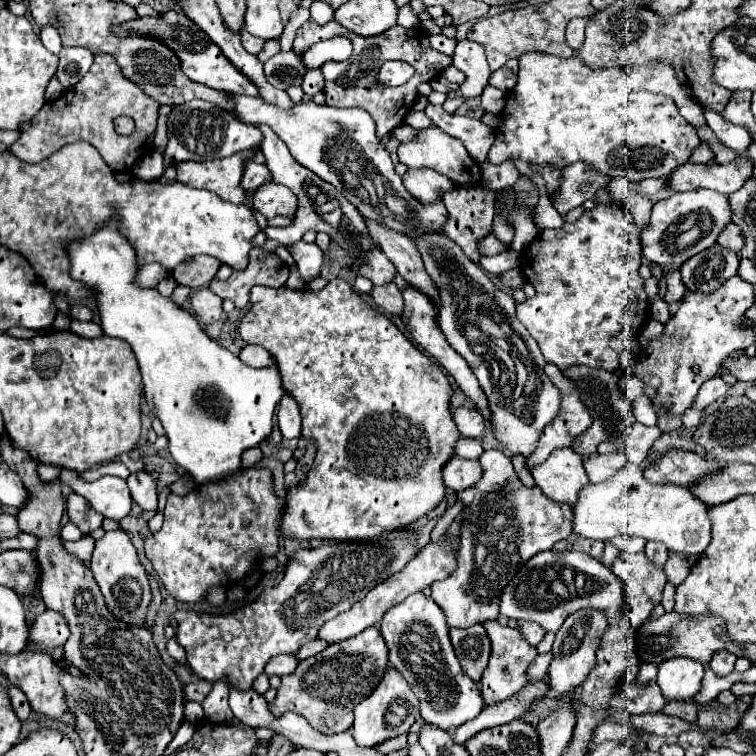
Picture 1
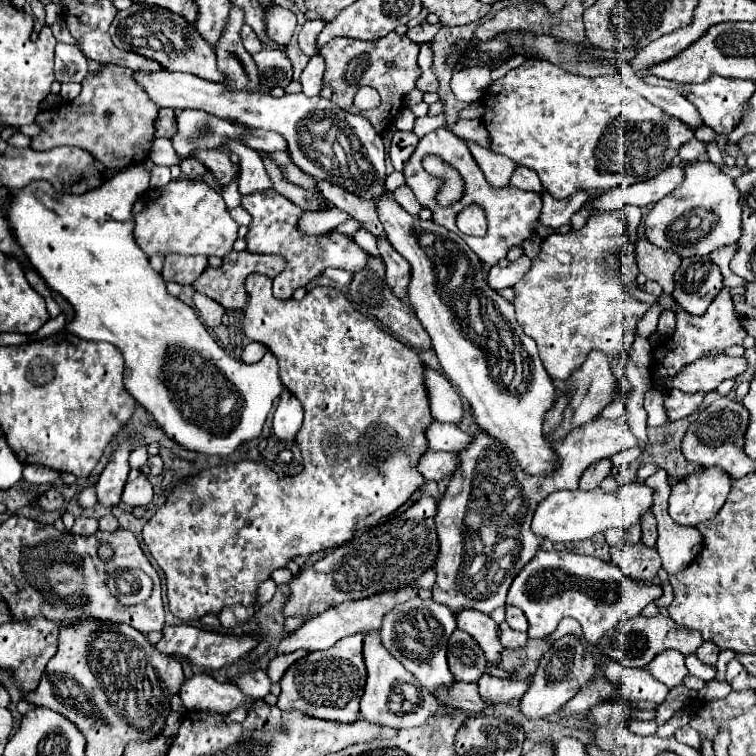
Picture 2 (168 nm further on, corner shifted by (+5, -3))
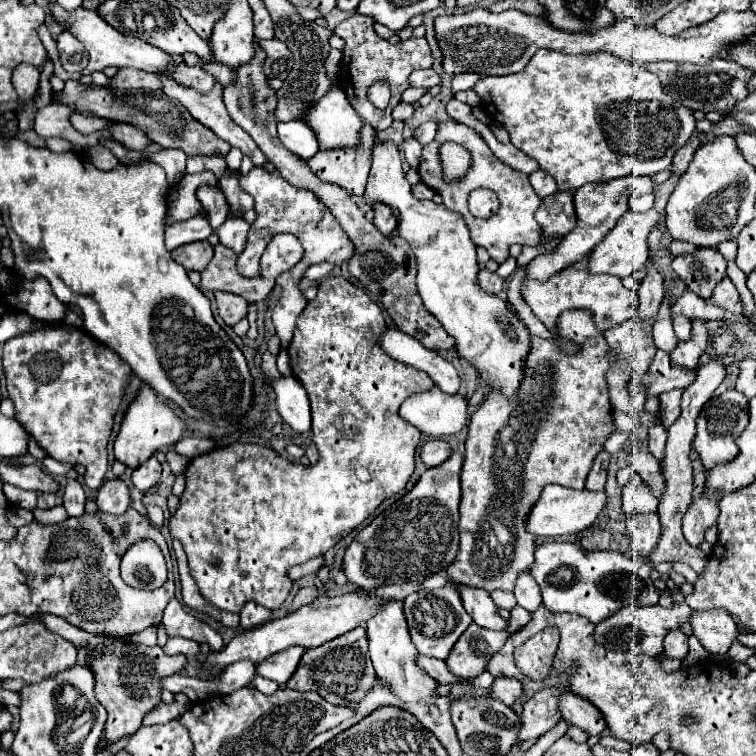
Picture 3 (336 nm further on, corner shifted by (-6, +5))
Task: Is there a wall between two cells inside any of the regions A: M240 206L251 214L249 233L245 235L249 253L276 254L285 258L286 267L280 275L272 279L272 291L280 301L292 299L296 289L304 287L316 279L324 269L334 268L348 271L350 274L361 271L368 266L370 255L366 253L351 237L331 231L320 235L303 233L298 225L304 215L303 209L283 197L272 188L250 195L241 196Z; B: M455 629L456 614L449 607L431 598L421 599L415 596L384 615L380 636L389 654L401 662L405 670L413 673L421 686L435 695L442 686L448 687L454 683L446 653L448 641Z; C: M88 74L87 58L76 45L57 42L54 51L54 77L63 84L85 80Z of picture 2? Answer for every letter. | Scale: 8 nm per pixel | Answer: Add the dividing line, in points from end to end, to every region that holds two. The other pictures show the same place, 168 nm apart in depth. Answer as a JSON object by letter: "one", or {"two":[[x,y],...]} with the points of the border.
{"A":"one","B":"one","C":"one"}

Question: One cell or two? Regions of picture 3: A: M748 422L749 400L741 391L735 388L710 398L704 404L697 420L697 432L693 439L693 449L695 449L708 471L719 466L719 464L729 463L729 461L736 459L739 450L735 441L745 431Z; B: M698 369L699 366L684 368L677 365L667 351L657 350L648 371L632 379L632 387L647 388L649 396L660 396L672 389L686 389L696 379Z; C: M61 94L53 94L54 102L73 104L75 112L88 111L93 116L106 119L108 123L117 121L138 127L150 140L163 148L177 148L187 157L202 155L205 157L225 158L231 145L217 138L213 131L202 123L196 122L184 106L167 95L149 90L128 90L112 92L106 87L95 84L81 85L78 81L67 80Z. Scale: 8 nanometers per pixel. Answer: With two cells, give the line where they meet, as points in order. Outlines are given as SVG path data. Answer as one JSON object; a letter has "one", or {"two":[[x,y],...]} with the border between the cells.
{"A":"one","B":"one","C":"one"}

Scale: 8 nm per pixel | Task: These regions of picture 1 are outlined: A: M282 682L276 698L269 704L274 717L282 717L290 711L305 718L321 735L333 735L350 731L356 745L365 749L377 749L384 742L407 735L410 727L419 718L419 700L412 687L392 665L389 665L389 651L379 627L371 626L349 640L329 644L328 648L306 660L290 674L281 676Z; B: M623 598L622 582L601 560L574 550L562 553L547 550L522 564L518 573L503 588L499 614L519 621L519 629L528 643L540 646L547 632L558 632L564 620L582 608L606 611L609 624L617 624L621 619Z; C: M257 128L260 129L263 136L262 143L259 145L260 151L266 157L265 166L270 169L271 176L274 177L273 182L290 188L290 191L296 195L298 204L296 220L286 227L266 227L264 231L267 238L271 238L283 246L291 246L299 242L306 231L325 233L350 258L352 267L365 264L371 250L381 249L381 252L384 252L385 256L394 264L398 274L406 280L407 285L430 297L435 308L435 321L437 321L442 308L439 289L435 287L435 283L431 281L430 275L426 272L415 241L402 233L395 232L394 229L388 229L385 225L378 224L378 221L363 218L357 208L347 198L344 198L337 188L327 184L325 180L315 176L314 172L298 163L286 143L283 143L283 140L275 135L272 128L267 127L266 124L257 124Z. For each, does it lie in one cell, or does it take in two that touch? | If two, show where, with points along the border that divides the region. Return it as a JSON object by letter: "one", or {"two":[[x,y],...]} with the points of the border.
{"A":{"two":[[389,665],[374,689],[352,710],[352,723],[349,730]]},"B":{"two":[[519,621],[531,620],[546,632]]},"C":{"two":[[365,219],[366,230],[379,248]]}}

